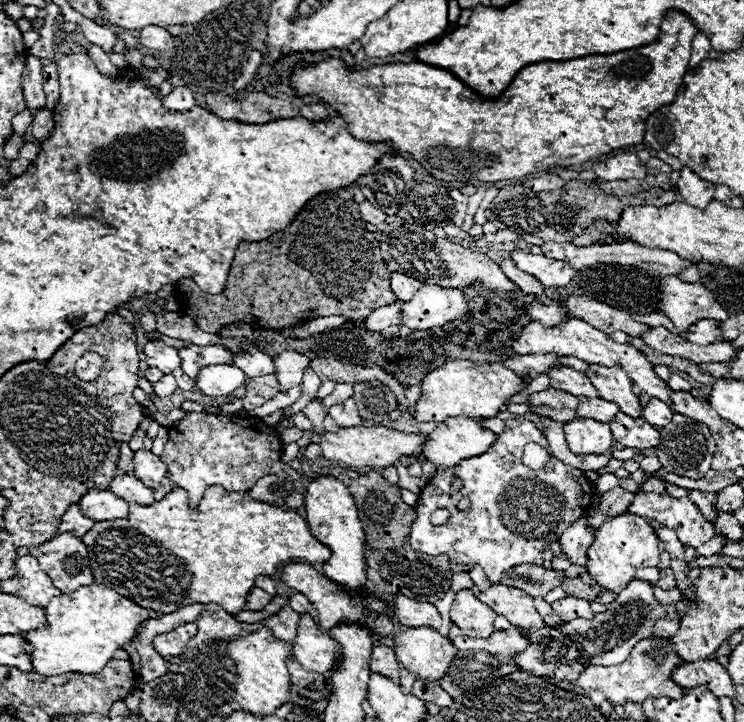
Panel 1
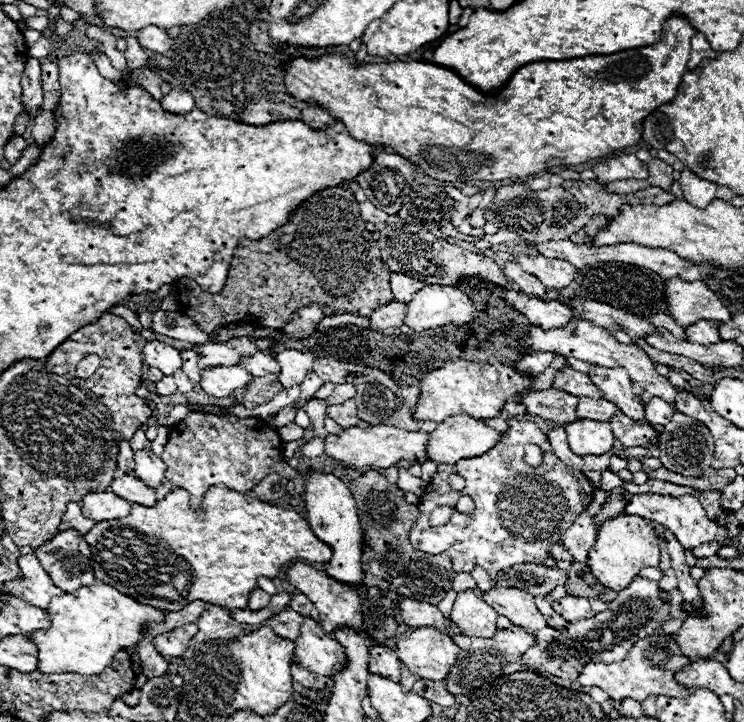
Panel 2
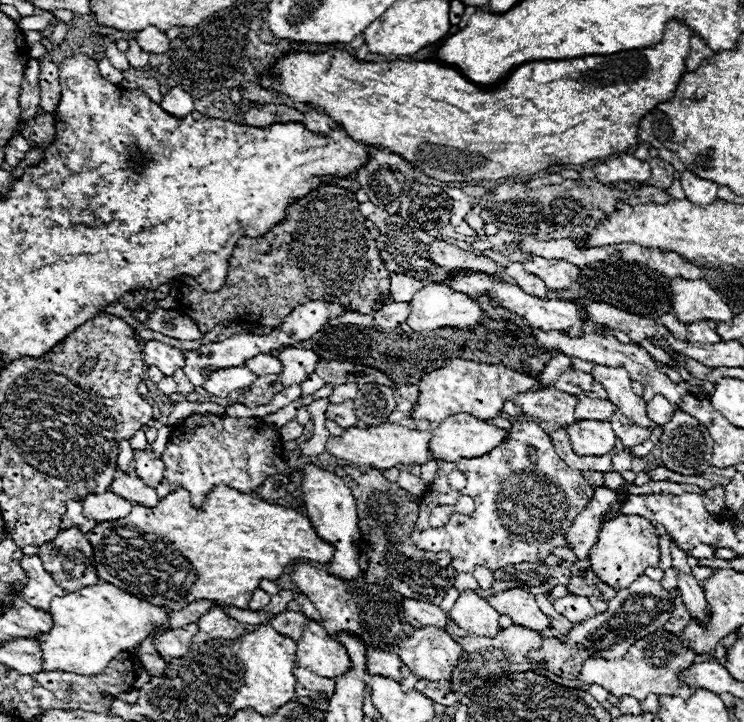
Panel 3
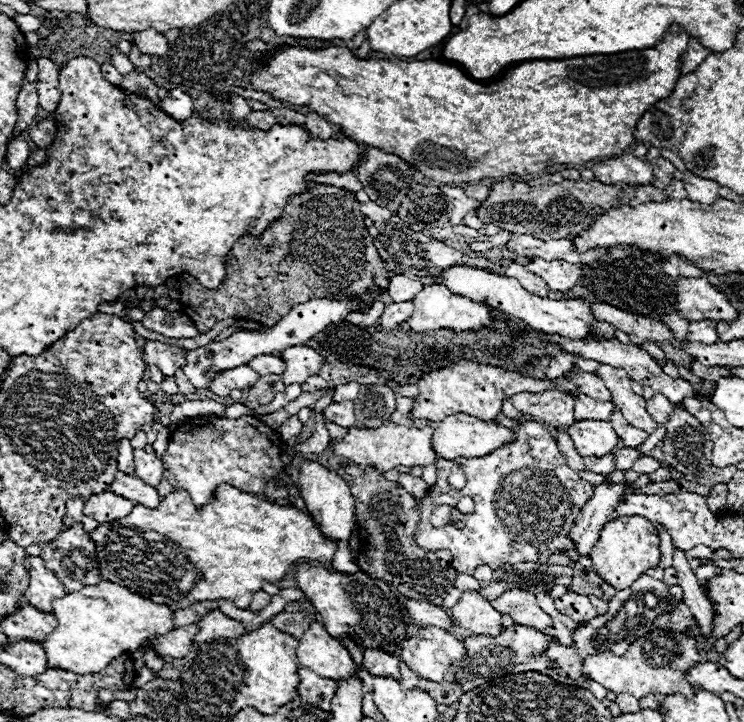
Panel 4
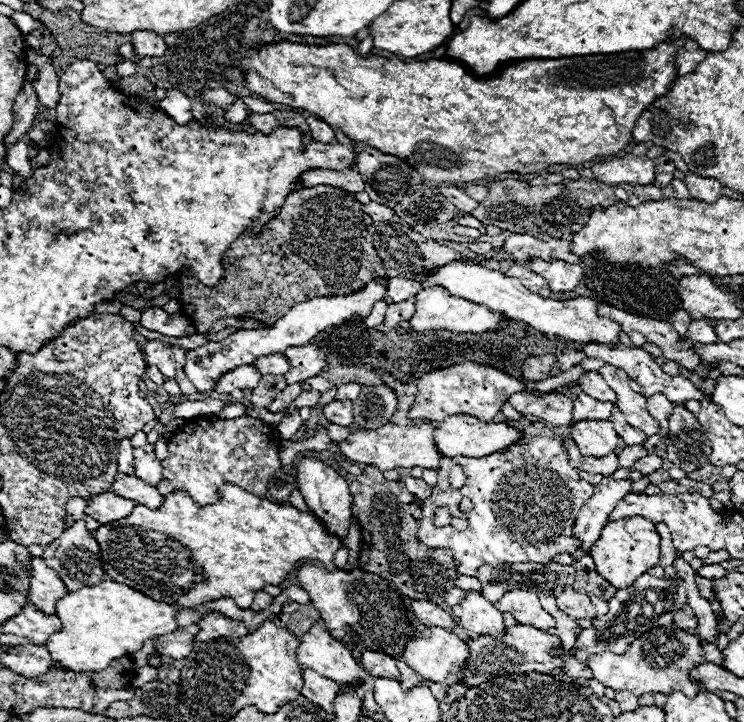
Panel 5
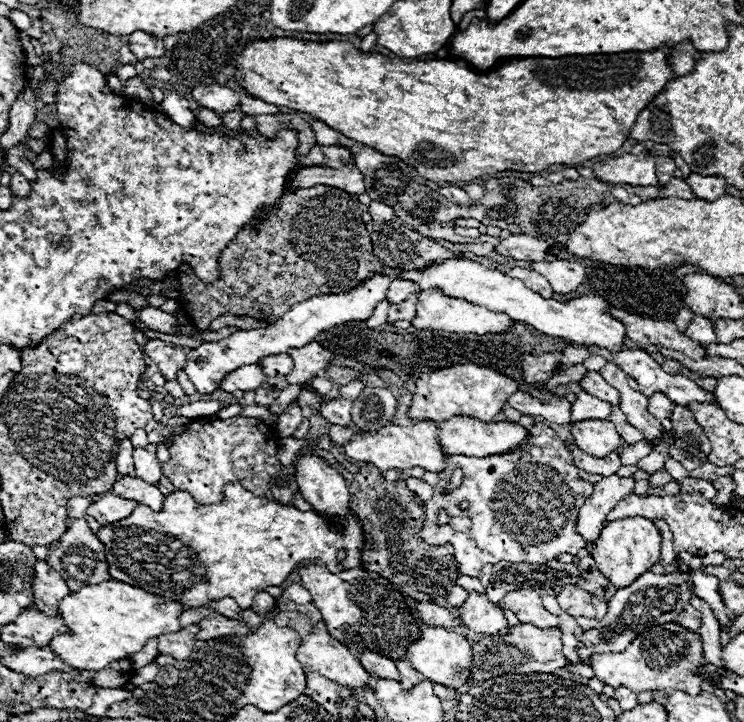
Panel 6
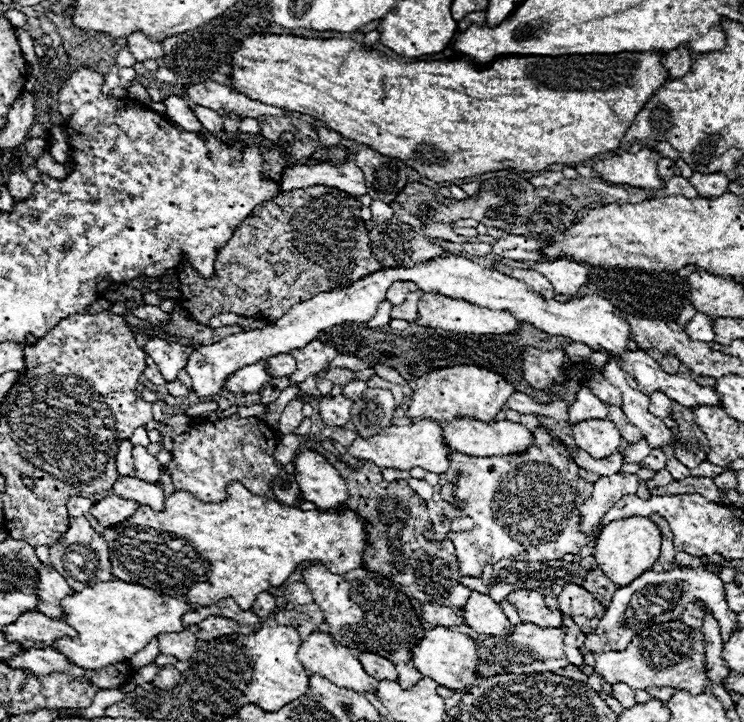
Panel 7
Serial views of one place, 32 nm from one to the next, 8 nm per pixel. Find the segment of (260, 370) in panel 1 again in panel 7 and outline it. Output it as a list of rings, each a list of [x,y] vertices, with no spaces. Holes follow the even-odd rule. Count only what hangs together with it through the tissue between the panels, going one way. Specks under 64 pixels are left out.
[[[292,354],[272,356],[272,358],[268,358],[268,364],[270,364],[268,372],[270,372],[272,376],[276,376],[276,378],[282,378],[282,376],[290,378],[290,376],[296,372],[296,360],[292,358]]]

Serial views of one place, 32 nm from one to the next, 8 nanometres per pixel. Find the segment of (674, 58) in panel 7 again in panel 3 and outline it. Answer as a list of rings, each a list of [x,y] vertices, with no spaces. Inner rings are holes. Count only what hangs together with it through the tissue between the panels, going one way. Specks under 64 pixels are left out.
[[[692,36],[692,40],[690,40],[690,52],[688,52],[688,58],[686,58],[686,66],[684,66],[684,70],[686,70],[686,72],[692,72],[702,60],[710,58],[712,54],[714,54],[714,52],[702,42],[702,38]]]

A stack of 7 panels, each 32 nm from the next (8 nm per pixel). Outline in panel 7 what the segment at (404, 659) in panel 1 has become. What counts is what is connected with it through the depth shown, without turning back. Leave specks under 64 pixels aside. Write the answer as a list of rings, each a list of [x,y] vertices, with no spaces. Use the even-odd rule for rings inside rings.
[[[436,626],[430,628],[422,642],[412,648],[412,664],[420,670],[422,676],[434,678],[440,686],[446,686],[450,690],[472,688],[478,682],[478,642],[472,640],[468,634]]]

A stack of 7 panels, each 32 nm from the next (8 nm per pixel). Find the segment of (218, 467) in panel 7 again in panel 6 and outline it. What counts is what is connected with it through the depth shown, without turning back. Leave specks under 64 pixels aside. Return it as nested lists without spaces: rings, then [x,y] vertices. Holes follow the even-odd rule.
[[[234,416],[234,418],[228,418],[228,420],[196,418],[188,424],[188,430],[184,430],[182,434],[172,438],[170,460],[166,464],[162,464],[162,472],[172,480],[176,490],[190,492],[196,498],[196,502],[200,502],[200,504],[220,502],[224,498],[222,488],[228,482],[240,482],[252,494],[266,496],[272,476],[282,468],[282,464],[276,460],[278,442],[280,442],[278,432],[258,418],[242,418],[242,416]]]

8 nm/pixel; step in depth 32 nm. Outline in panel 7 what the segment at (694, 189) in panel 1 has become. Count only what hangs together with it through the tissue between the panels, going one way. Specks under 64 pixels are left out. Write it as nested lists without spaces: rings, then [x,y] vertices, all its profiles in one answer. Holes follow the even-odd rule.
[[[694,172],[694,176],[690,178],[690,184],[696,188],[698,196],[704,198],[718,198],[726,192],[728,188],[728,178],[724,172],[716,172],[716,174],[700,174]]]

